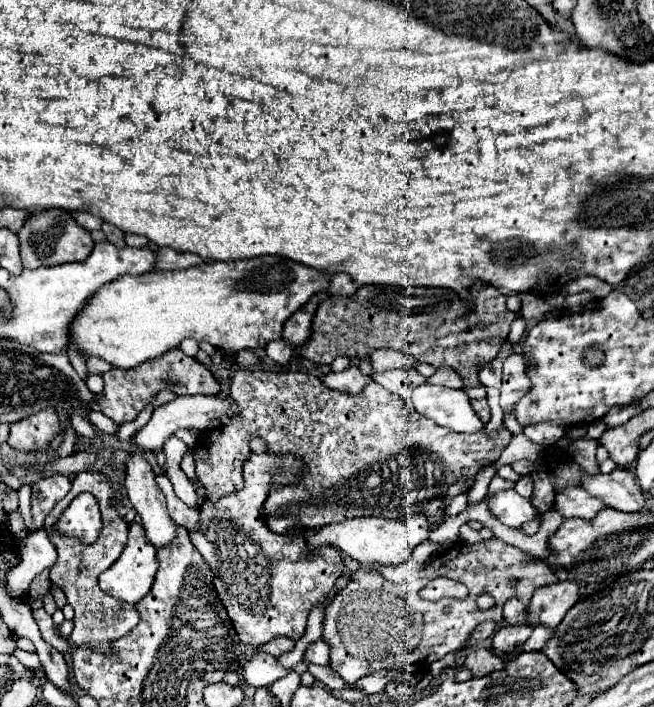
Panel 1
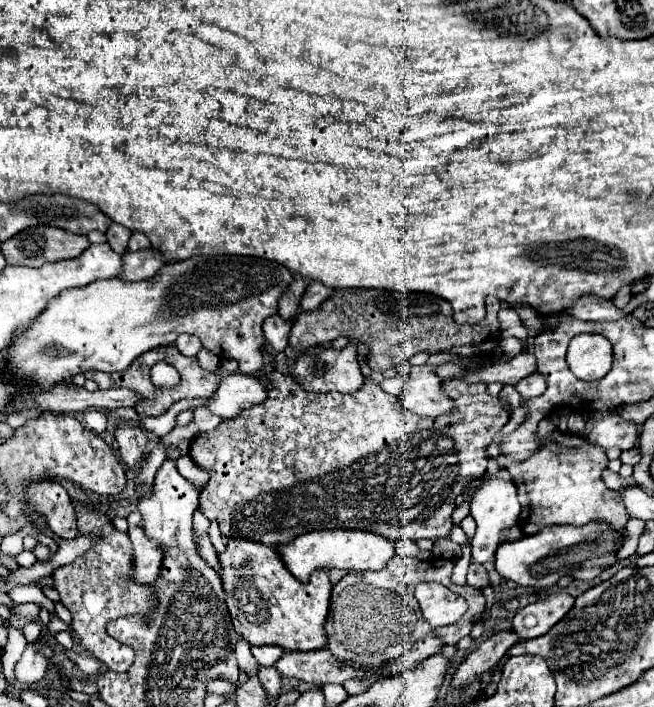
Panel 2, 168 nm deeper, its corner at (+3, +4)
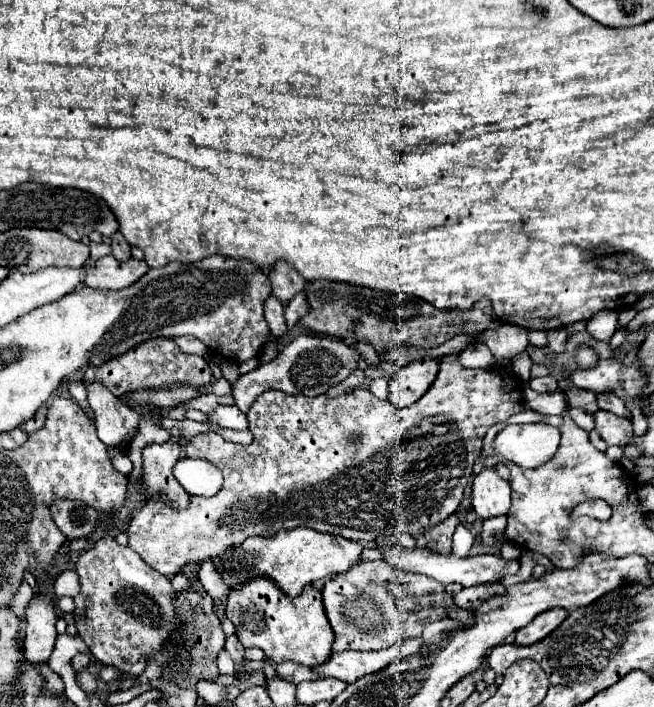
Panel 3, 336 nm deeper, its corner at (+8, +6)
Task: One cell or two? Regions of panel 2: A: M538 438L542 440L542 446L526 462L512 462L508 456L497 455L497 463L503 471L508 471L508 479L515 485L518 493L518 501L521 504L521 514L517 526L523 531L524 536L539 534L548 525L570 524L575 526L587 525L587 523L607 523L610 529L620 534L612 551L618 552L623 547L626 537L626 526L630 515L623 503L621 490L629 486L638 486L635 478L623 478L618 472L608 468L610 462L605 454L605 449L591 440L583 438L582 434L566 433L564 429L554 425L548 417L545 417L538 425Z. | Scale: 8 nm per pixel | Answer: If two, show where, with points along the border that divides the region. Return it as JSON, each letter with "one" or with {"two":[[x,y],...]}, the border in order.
{"A":{"two":[[608,468],[601,473],[602,480],[610,488],[619,492]]}}

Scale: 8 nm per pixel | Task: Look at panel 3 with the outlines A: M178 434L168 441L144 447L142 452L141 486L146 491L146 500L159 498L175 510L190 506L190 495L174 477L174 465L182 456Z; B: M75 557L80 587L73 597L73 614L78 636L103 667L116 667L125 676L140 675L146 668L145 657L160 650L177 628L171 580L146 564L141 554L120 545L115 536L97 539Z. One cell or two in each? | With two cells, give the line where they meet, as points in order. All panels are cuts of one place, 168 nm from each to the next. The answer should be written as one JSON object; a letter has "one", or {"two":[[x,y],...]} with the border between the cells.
{"A":"one","B":"one"}

